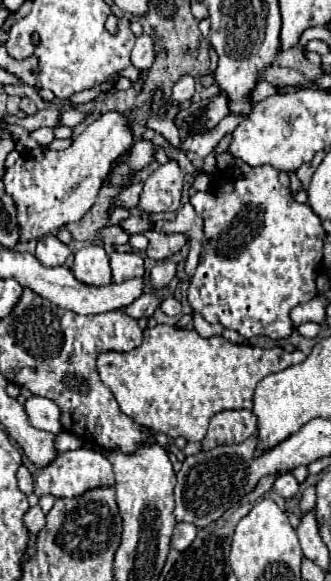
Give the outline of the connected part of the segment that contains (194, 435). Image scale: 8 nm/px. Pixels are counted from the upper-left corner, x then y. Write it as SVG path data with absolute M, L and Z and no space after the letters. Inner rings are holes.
M156 324L144 330L142 344L130 352L102 352L96 360L100 380L114 394L120 410L128 414L136 424L160 430L168 438L184 436L188 442L200 442L206 436L208 422L222 410L252 408L256 384L268 376L286 370L288 366L304 362L306 356L300 350L286 352L276 348L250 348L244 344L230 344L222 336L202 338L192 328L176 328L168 324Z

